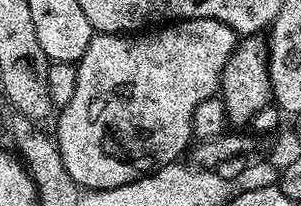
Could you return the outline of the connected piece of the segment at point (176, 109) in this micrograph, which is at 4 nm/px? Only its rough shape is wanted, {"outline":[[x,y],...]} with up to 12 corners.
{"outline":[[228,24],[99,34],[57,111],[78,187],[120,188],[187,153]]}

